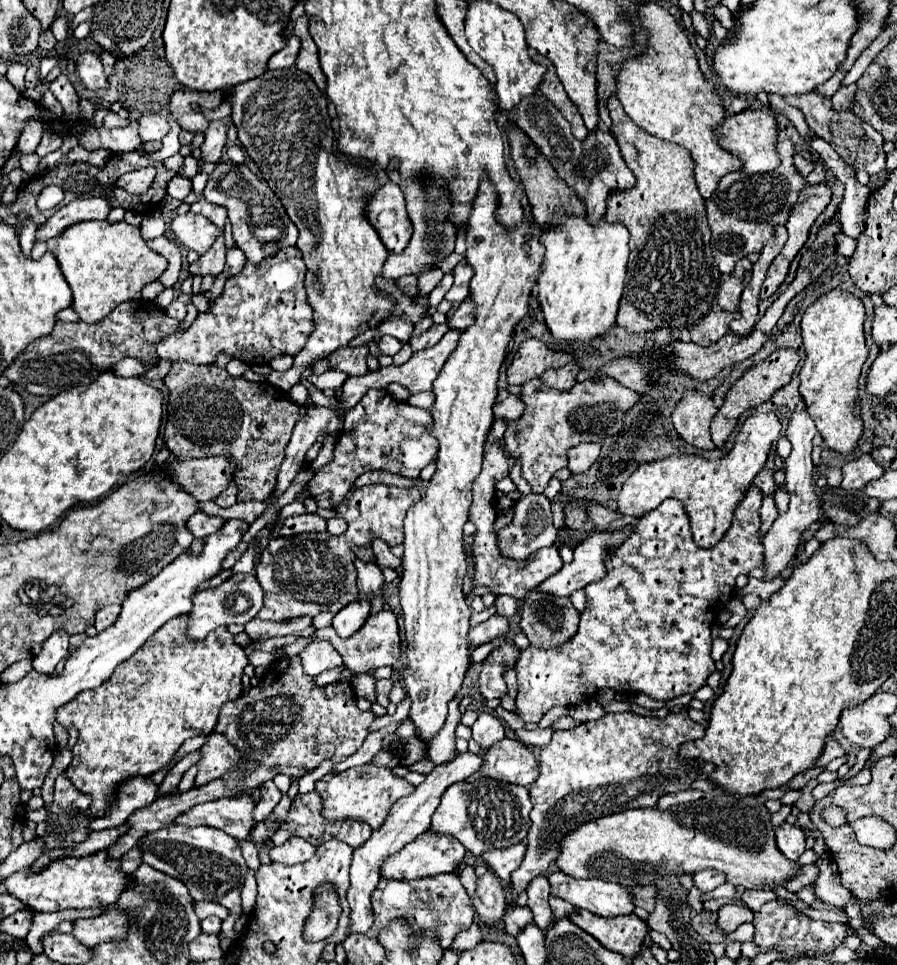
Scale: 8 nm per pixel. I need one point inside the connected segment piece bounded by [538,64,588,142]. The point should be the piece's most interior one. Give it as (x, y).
(550, 86)

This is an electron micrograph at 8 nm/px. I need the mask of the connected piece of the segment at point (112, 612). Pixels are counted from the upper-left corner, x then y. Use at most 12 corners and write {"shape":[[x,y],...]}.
{"shape":[[116,604],[104,606],[96,614],[96,630],[112,626],[112,620],[120,614]]}

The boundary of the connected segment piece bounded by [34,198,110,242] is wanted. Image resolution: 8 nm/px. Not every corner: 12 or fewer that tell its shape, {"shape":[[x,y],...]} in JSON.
{"shape":[[78,198],[58,208],[34,242],[48,242],[68,226],[106,220],[106,198]]}

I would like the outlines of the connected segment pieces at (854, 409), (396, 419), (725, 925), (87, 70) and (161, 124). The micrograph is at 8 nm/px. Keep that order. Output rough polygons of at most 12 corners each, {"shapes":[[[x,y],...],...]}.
{"shapes":[[[820,296],[802,316],[800,394],[826,446],[864,434],[864,304]],[[368,390],[334,460],[306,484],[332,508],[370,470],[418,478],[436,460],[428,410]],[[728,904],[718,912],[718,926],[730,934],[752,922],[752,910]],[[94,52],[76,60],[87,89],[108,87],[104,66]],[[156,114],[140,118],[144,142],[162,140],[168,132],[166,118]]]}

